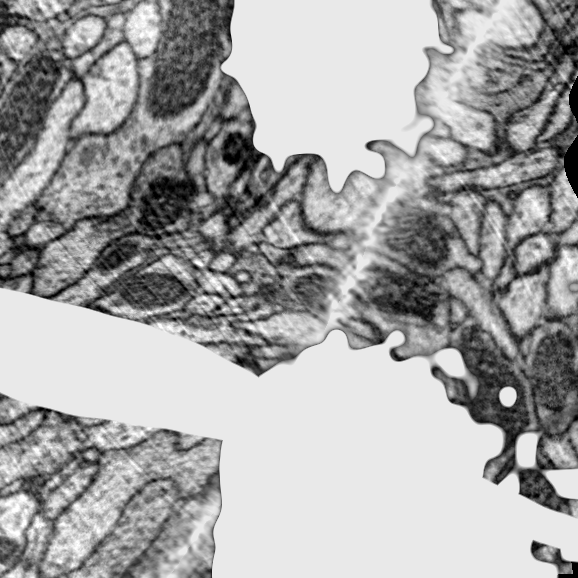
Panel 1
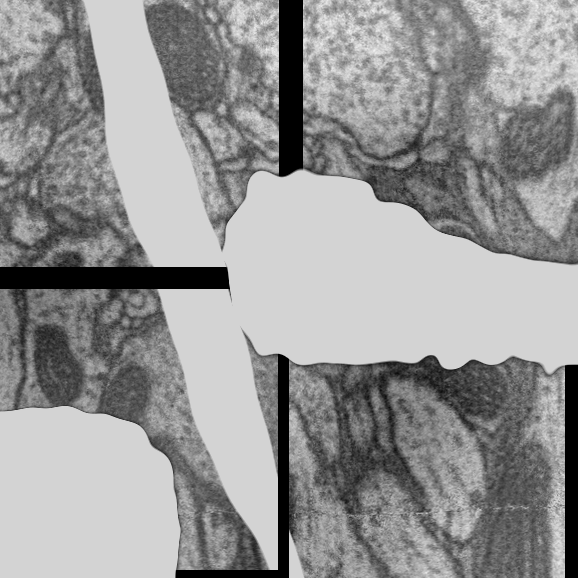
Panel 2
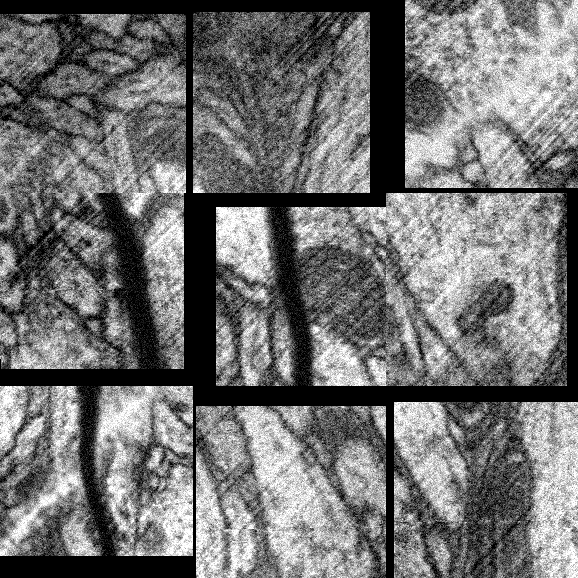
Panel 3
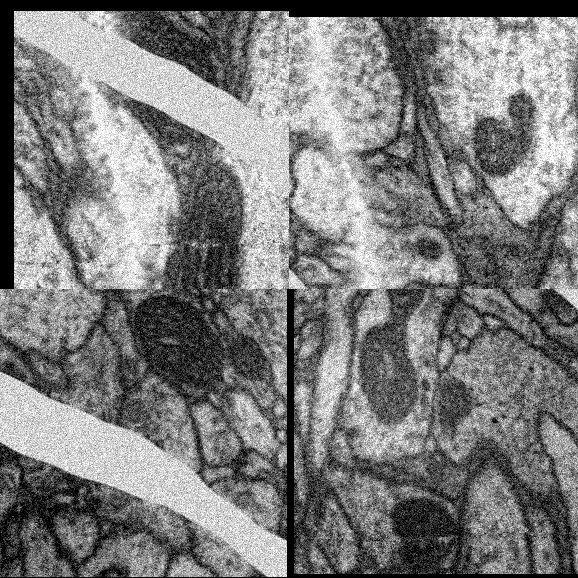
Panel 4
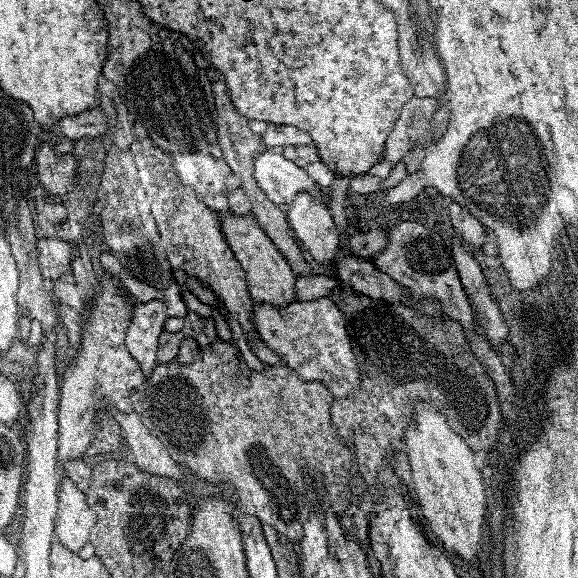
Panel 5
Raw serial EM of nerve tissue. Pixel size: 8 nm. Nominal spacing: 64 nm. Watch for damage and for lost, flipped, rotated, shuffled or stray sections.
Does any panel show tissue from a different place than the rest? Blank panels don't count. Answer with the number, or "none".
1

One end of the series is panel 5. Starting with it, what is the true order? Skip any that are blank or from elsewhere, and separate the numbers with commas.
5, 2, 4, 3

